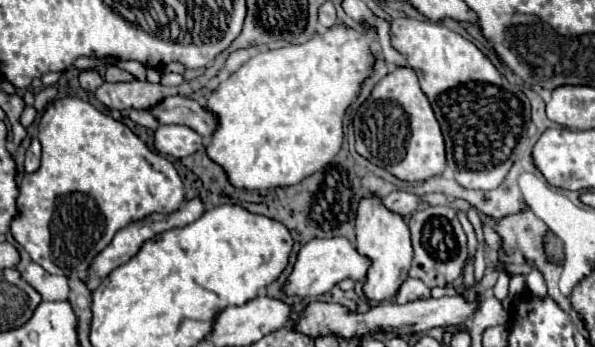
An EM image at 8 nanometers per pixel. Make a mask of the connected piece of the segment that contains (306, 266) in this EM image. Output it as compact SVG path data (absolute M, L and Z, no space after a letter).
M313 239L311 243L303 245L293 273L285 285L287 295L299 295L299 297L317 297L327 293L333 285L337 285L343 279L351 279L351 281L363 281L367 277L367 271L371 267L371 259L367 259L365 255L359 255L359 251L355 251L355 245L349 239Z

